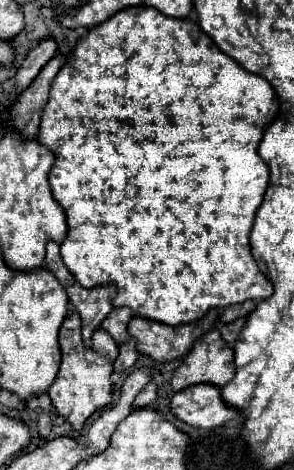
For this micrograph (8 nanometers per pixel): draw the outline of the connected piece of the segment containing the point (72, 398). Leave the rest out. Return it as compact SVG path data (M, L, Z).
M73 313L65 319L61 331L59 331L59 343L61 343L61 369L57 373L55 383L49 389L49 397L57 409L57 413L67 419L73 429L81 431L85 421L105 405L113 401L113 385L111 385L111 373L113 373L113 361L119 355L119 345L113 341L113 337L107 331L97 329L93 333L93 349L85 349L79 333L79 315Z

